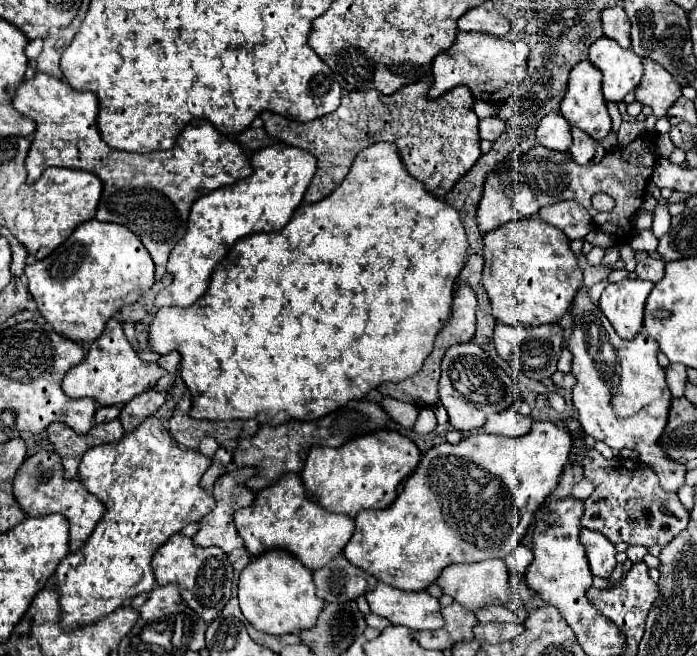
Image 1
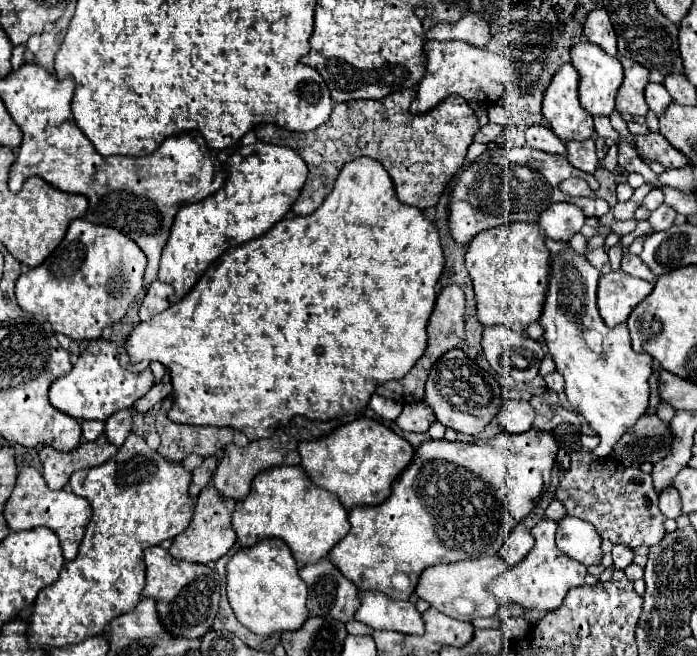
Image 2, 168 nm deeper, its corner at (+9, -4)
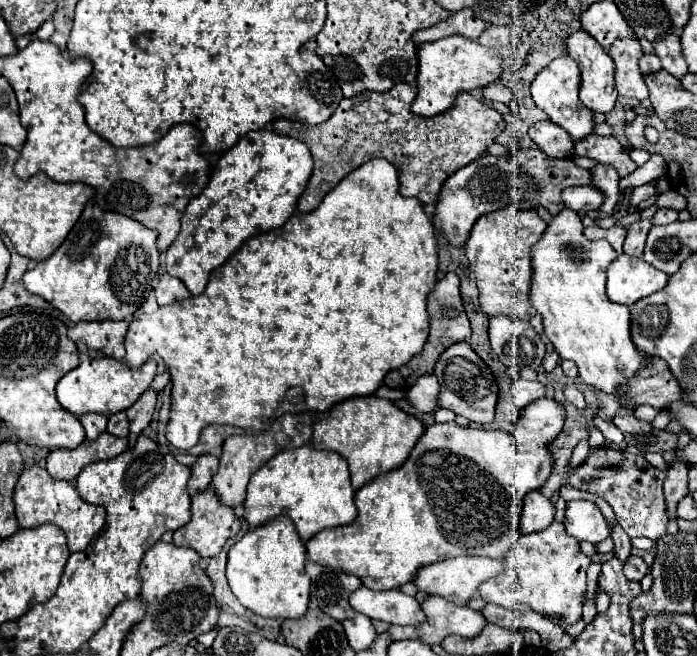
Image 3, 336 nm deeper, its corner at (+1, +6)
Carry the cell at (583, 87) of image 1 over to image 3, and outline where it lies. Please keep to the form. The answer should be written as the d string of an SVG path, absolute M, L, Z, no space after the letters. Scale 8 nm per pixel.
M560 56L556 60L552 60L532 82L530 92L532 92L532 100L536 102L536 106L540 110L544 110L548 114L548 118L558 124L560 128L564 128L574 140L580 140L588 134L592 134L594 130L594 114L590 108L584 108L584 104L580 104L580 68L576 68L576 62L570 56Z

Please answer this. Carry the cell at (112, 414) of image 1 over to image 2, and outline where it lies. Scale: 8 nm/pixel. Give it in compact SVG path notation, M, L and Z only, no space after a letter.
M84 420L82 422L82 438L88 442L94 442L104 432L102 420Z

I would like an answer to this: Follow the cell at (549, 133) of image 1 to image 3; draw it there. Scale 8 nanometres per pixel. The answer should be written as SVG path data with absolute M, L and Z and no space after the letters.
M552 120L536 122L528 130L528 134L530 134L532 142L542 152L546 152L548 156L556 156L556 158L570 158L570 156L574 156L574 152L572 152L572 148L574 148L572 138L560 126L552 124Z

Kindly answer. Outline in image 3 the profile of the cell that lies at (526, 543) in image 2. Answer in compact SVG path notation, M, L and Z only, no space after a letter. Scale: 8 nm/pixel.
M540 490L530 492L524 500L524 512L520 522L520 534L540 532L548 528L554 520L554 504L540 494Z

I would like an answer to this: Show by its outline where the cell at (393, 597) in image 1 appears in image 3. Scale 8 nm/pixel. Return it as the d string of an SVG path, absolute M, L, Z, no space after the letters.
M360 586L356 592L352 592L350 604L356 612L388 624L416 626L426 620L418 600L414 596L406 596L402 590L374 592L366 586Z

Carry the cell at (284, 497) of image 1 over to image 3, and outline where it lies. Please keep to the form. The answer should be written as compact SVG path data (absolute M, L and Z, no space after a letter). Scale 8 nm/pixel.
M310 446L284 450L268 460L250 478L244 500L244 520L256 528L276 516L288 516L304 542L326 528L352 524L356 518L356 506L346 460L334 452Z

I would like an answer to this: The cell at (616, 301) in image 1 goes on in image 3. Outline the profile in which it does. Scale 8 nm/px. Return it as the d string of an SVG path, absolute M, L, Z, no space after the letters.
M620 254L608 268L606 290L612 302L632 306L640 298L662 290L666 282L668 276L646 260Z

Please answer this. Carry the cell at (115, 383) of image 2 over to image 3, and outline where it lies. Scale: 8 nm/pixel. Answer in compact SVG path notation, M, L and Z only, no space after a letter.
M100 356L86 362L80 362L74 370L70 370L64 378L60 378L56 386L58 402L72 414L82 416L88 412L98 412L104 416L112 416L120 410L130 408L140 394L144 394L156 376L156 360L146 360L140 368L132 370L124 360L116 360L112 356Z

